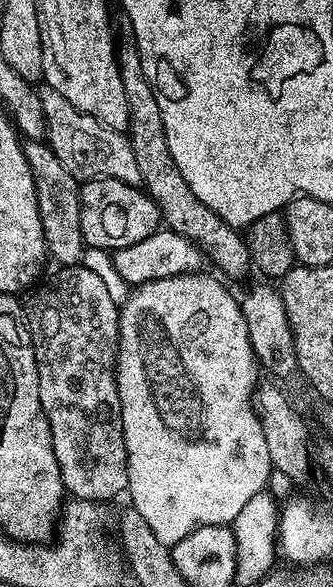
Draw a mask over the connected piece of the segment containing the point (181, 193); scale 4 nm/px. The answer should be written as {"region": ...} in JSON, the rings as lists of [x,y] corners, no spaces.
{"region":[[[127,39],[124,45],[122,42],[117,52],[121,83],[125,83],[125,103],[129,111],[129,123],[125,133],[133,147],[137,167],[143,176],[143,185],[157,203],[162,224],[177,235],[185,235],[185,239],[198,246],[206,260],[210,264],[212,261],[224,278],[245,276],[247,269],[249,273],[252,268],[252,263],[244,234],[229,227],[229,223],[225,223],[225,219],[221,219],[217,211],[205,207],[205,203],[201,203],[201,199],[193,195],[189,183],[185,183],[185,175],[181,175],[177,162],[169,151],[169,143],[165,139],[165,123],[161,119],[161,107],[157,107],[155,88],[145,75],[145,67],[141,67],[141,55],[134,40]]]}

